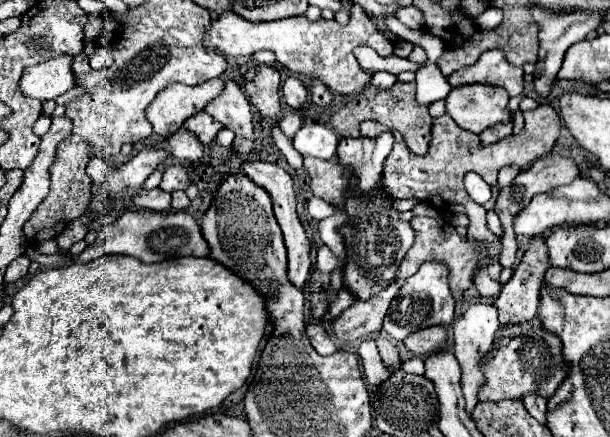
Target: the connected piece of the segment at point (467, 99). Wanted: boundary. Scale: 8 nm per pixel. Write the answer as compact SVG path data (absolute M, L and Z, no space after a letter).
M470 84L470 86L458 86L452 88L452 92L446 98L446 112L454 118L454 122L474 134L484 132L496 122L506 122L510 118L510 112L506 110L508 106L508 94L506 90L498 86L486 86L486 84Z

